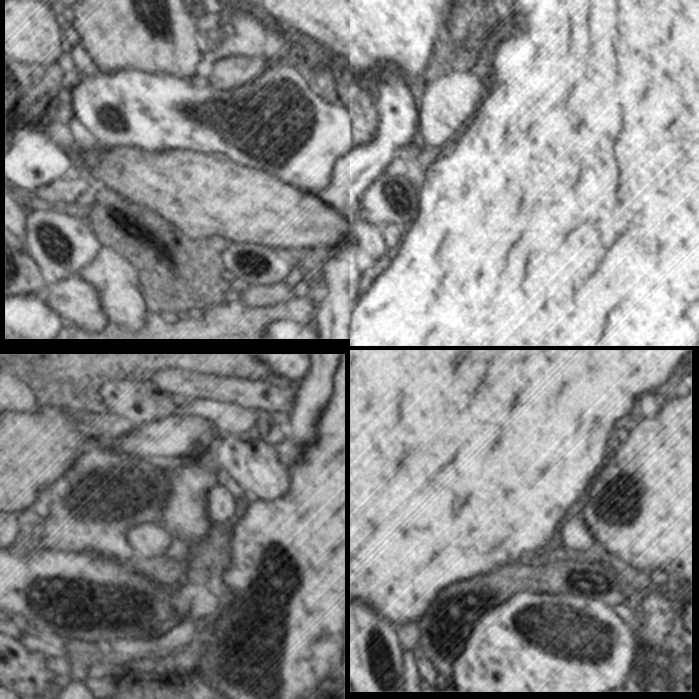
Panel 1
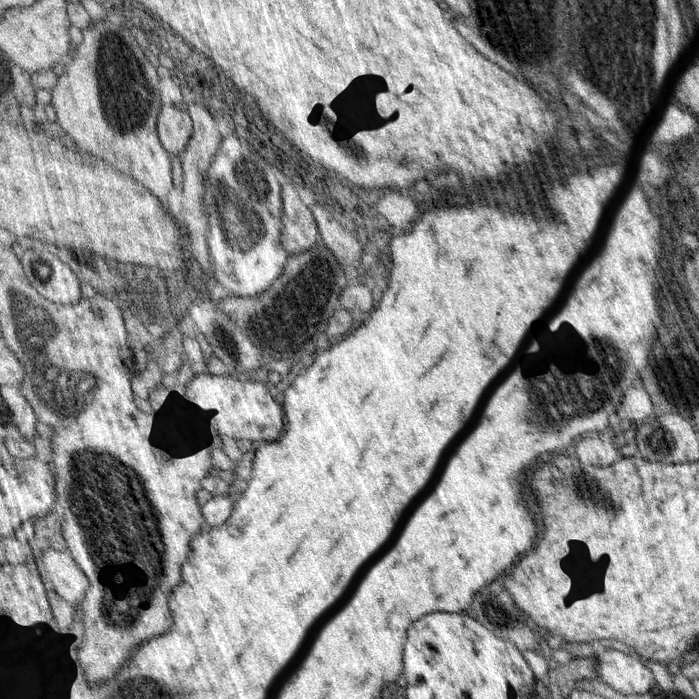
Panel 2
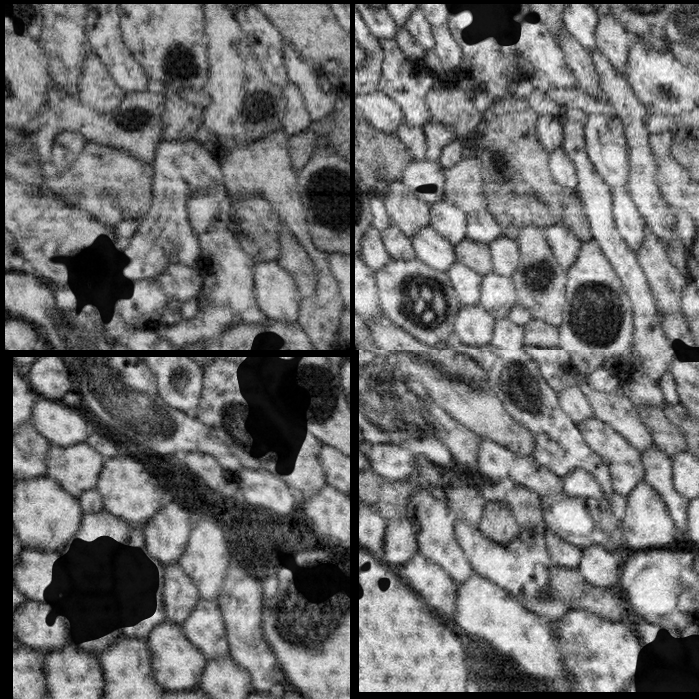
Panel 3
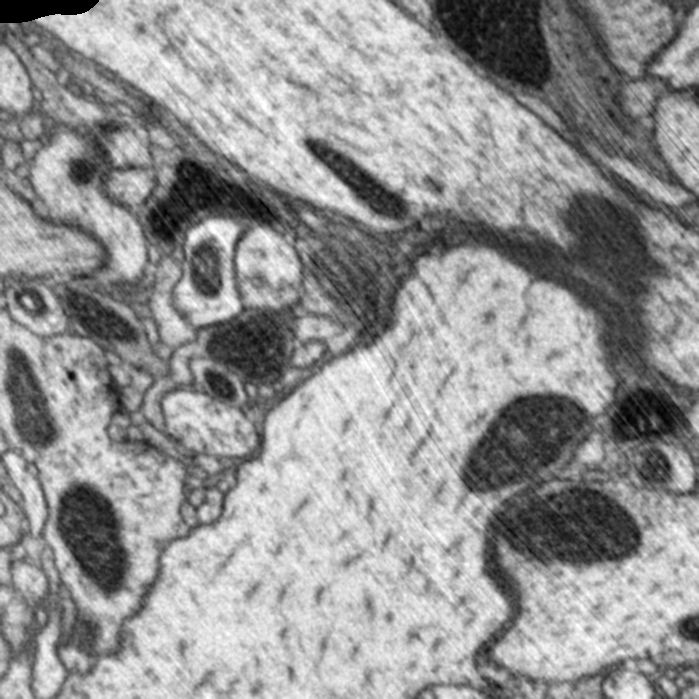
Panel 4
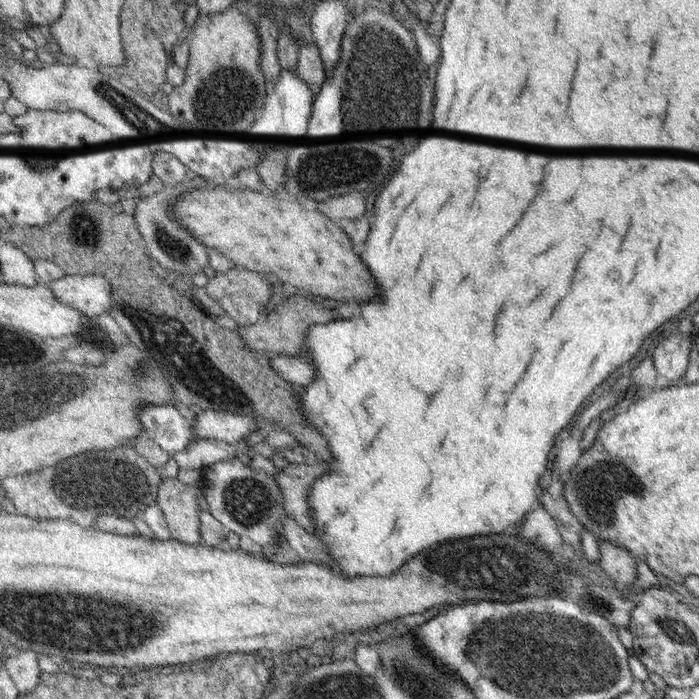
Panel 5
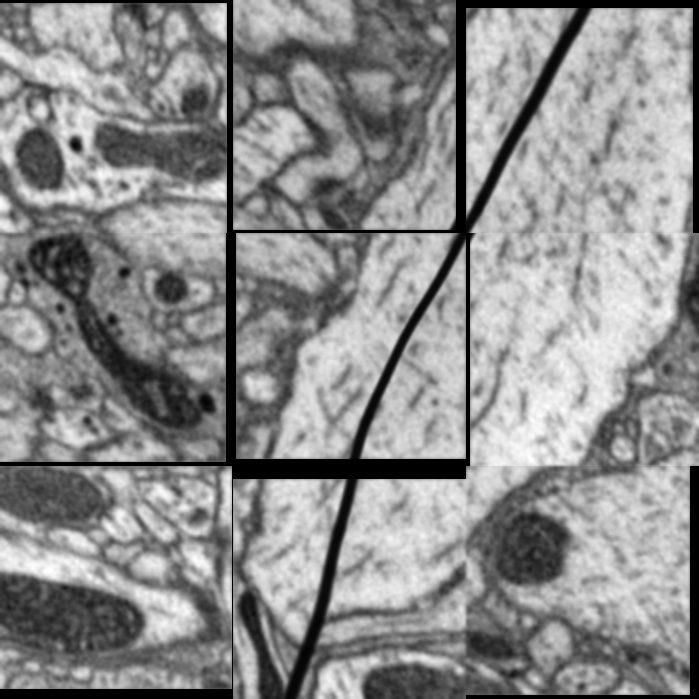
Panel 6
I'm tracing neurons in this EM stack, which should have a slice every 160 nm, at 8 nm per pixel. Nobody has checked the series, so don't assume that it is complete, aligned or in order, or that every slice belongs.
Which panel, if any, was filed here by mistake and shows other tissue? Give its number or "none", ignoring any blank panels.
3

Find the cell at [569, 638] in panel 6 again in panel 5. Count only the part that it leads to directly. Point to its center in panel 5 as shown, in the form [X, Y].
[620, 565]

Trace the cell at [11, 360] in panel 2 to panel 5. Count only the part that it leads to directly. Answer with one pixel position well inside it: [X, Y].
[93, 297]

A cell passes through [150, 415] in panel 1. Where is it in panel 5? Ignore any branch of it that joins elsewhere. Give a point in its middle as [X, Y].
[166, 425]

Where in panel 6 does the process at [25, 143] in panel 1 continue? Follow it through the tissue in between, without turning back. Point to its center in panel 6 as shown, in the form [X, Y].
[80, 158]

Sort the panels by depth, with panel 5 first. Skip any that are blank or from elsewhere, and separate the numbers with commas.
5, 6, 1, 2, 4

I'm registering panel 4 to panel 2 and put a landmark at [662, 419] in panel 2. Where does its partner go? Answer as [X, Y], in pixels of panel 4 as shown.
[654, 434]

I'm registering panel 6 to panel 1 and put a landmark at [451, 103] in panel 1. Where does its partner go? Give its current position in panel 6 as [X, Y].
[400, 154]

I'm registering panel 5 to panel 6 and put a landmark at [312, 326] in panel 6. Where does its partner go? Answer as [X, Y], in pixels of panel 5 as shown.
[308, 317]

